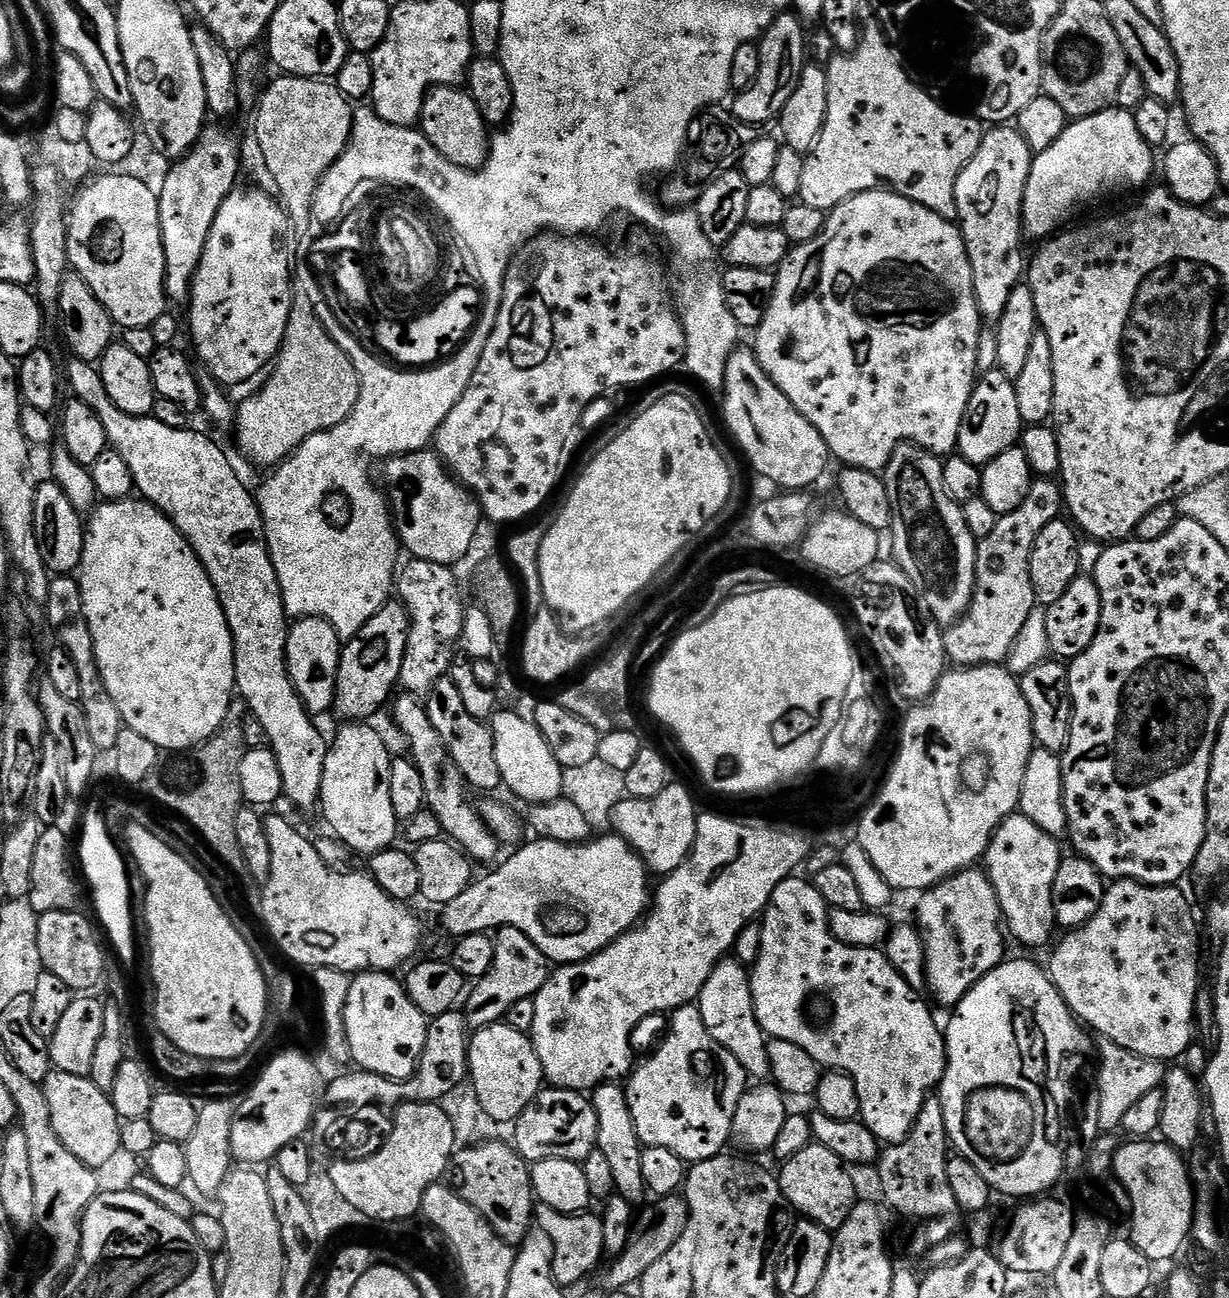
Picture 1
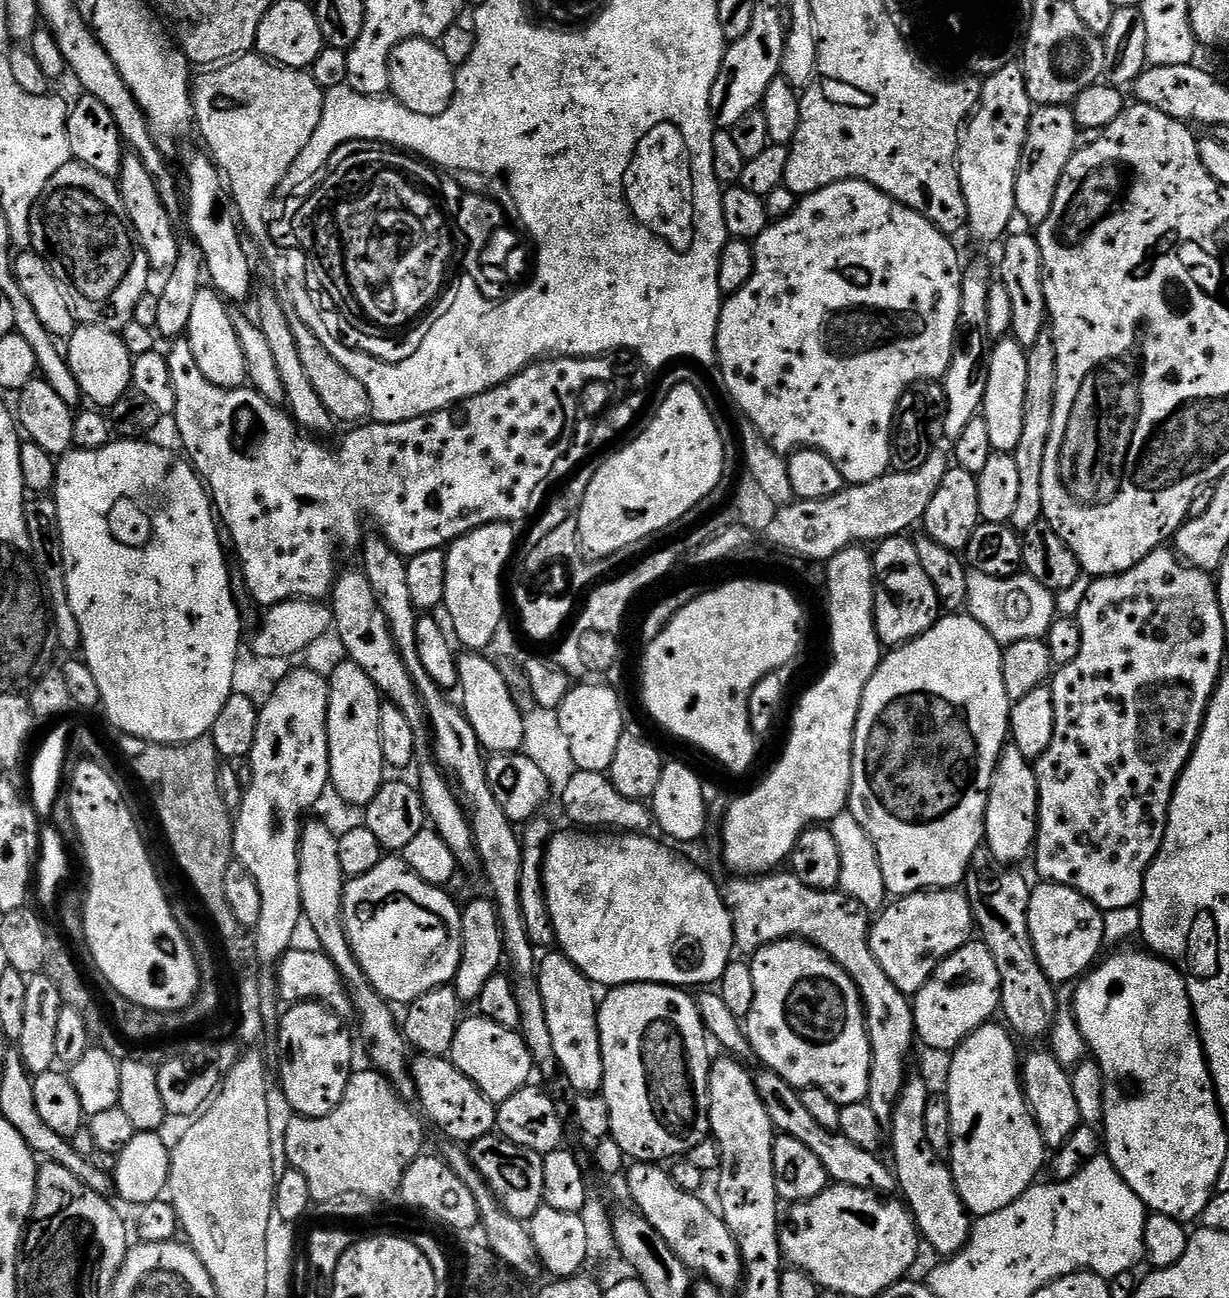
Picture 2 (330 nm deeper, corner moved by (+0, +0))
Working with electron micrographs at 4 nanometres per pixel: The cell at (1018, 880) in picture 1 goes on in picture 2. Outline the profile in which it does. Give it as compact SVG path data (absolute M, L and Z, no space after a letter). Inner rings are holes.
M1015 746L1005 747L1004 751L1000 754L1000 760L996 764L996 773L992 779L992 785L988 791L988 809L984 815L984 839L986 841L986 847L991 852L993 858L1000 864L1007 864L1009 866L1019 865L1019 860L1024 860L1033 855L1034 845L1036 842L1036 807L1038 806L1038 786L1036 785L1036 769L1022 754L1022 750L1018 750Z

